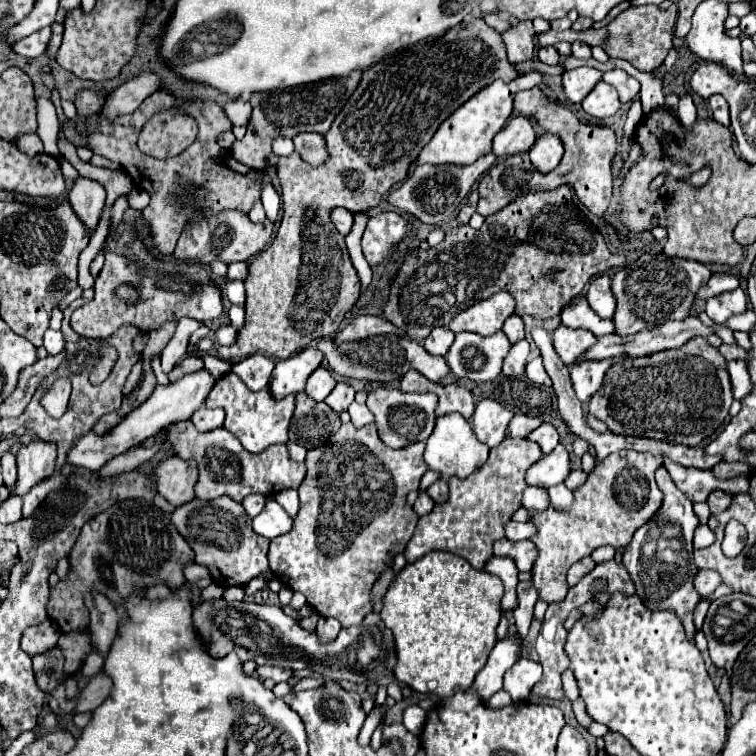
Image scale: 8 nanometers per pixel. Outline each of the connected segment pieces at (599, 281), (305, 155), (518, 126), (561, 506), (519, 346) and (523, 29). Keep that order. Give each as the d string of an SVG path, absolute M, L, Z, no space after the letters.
M600 273L600 275L596 275L596 279L590 281L586 299L588 299L590 307L592 307L602 319L610 319L610 317L614 315L616 299L614 299L614 295L612 295L612 291L610 291L610 275L608 275L608 273Z
M300 133L294 139L296 153L310 165L310 167L320 167L328 161L328 149L326 141L318 133Z
M512 117L502 131L496 133L494 153L498 157L508 157L516 153L526 153L536 141L536 131L526 117Z
M562 483L562 485L556 485L552 489L548 489L550 493L550 501L552 501L552 507L556 511L566 511L574 505L574 493Z
M522 339L520 343L516 343L516 345L510 349L508 357L504 359L504 369L502 369L502 373L508 375L508 377L510 377L510 375L524 375L524 367L526 367L528 355L530 355L530 343L528 343L526 339Z
M520 21L518 25L502 33L510 63L528 61L534 57L534 35L536 33L532 31L532 21Z

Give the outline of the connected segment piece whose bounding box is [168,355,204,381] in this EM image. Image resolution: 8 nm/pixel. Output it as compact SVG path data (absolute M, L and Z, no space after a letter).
M186 355L170 373L168 373L168 379L170 381L178 381L182 375L186 373L194 373L198 369L204 367L204 359L200 355Z

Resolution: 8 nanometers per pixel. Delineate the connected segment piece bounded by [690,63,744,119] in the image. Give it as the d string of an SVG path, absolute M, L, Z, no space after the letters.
M702 63L690 79L690 89L705 100L716 93L724 95L730 105L732 119L740 119L740 103L744 103L744 83L732 77L724 67L716 63Z

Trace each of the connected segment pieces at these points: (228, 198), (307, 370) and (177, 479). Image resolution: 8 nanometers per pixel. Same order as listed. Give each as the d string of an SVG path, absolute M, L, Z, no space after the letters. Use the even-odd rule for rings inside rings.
M158 91L144 99L144 103L130 115L120 115L116 121L100 119L98 125L90 127L88 139L82 139L76 133L74 121L68 121L64 127L66 139L70 143L88 145L94 153L120 163L122 169L126 169L130 177L136 181L136 187L150 195L150 205L142 211L142 219L150 227L150 237L158 257L170 257L174 253L176 241L184 231L188 219L204 219L204 215L218 215L224 209L238 209L250 213L252 205L260 201L264 185L272 183L272 177L266 171L244 169L240 173L230 169L226 161L218 157L218 135L230 131L232 121L216 103L182 103L182 107L186 107L186 115L196 119L198 123L196 141L182 153L178 153L172 159L154 159L150 155L144 155L136 147L138 133L156 113L170 109L170 101L174 101L174 97L170 97L164 91Z
M304 349L286 361L278 361L272 373L270 391L276 399L284 399L286 395L300 393L306 387L308 375L320 367L324 353L320 349Z
M168 457L152 469L152 475L156 475L158 493L174 507L184 505L196 497L194 495L194 485L198 479L196 463L184 461L180 457Z

